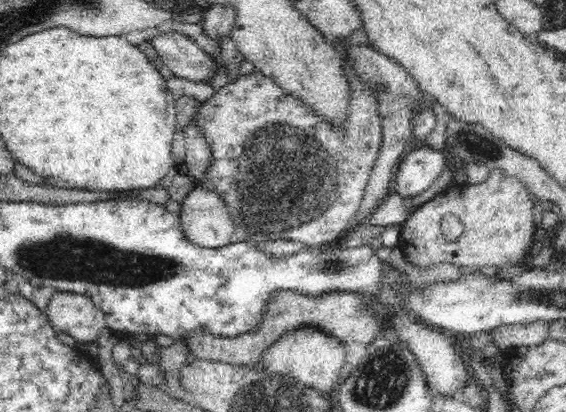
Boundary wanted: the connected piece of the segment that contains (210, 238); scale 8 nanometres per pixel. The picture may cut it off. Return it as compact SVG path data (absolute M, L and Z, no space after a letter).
M208 185L194 187L181 202L180 224L196 246L218 248L231 243L234 223L224 199Z

